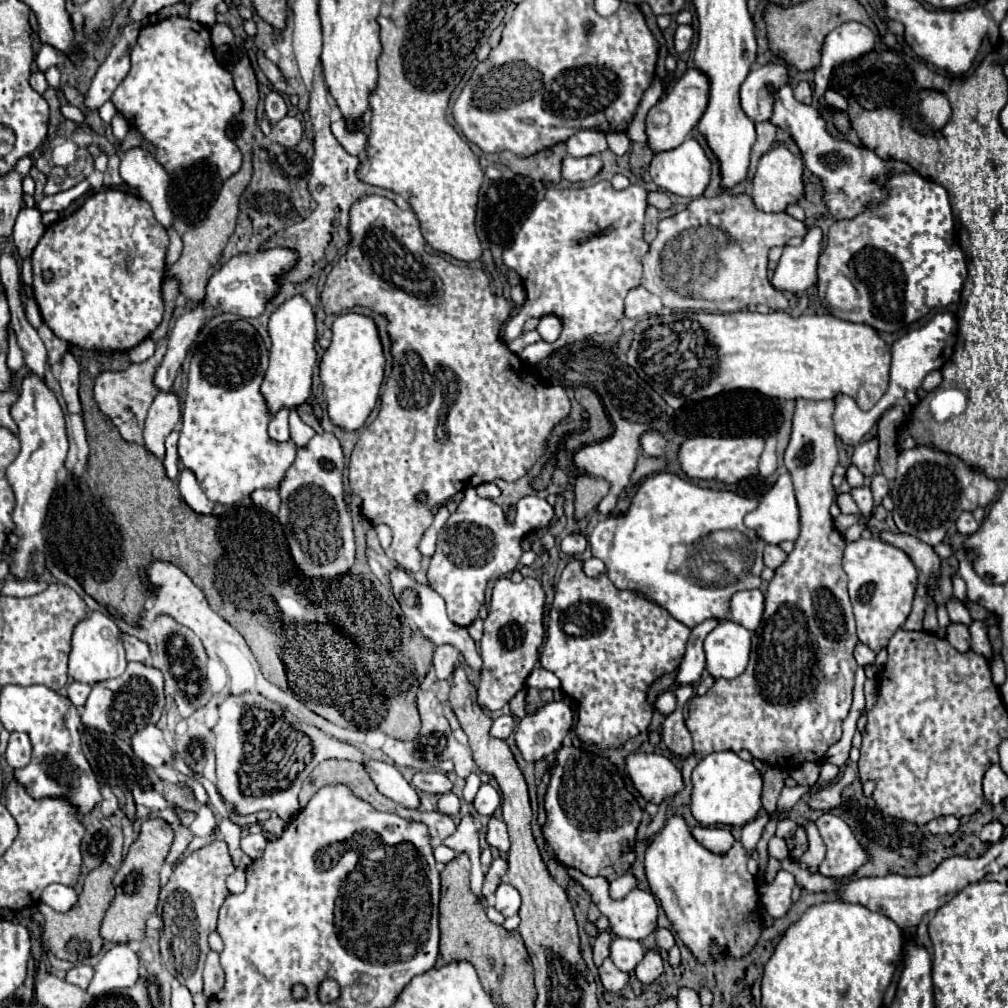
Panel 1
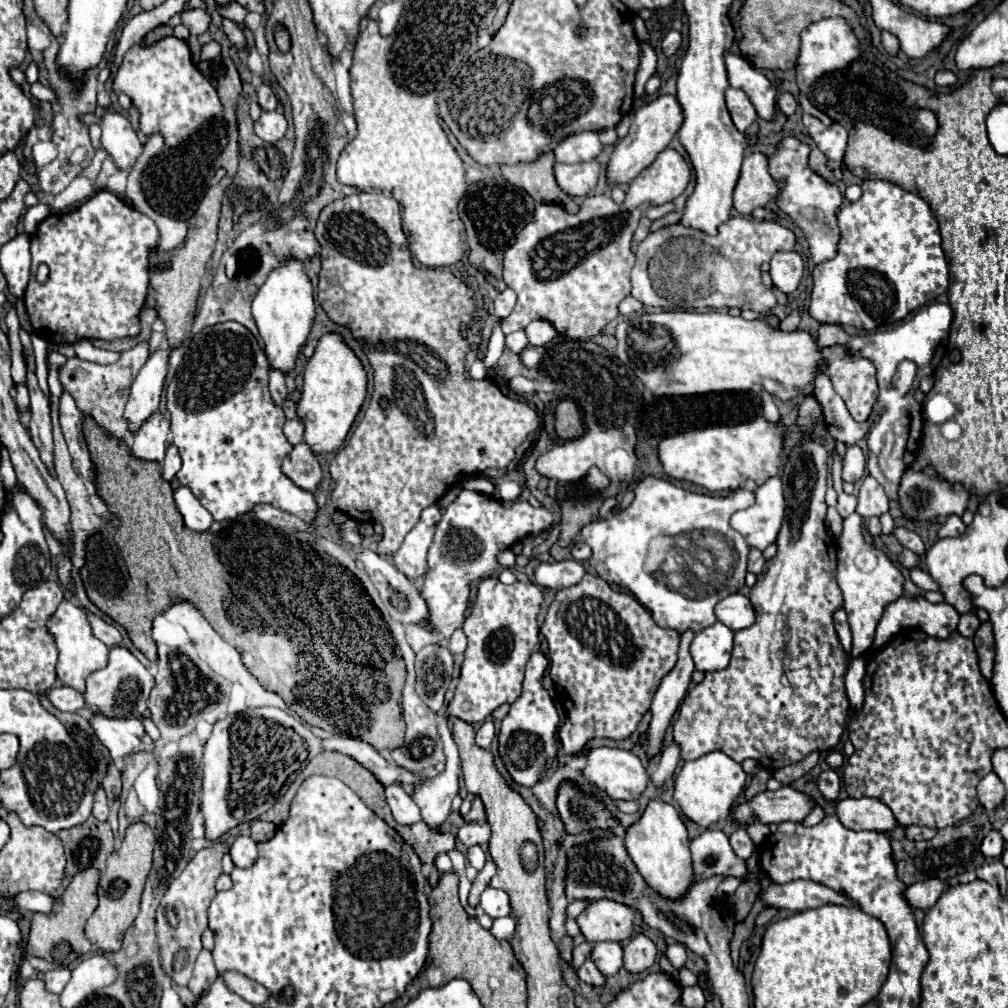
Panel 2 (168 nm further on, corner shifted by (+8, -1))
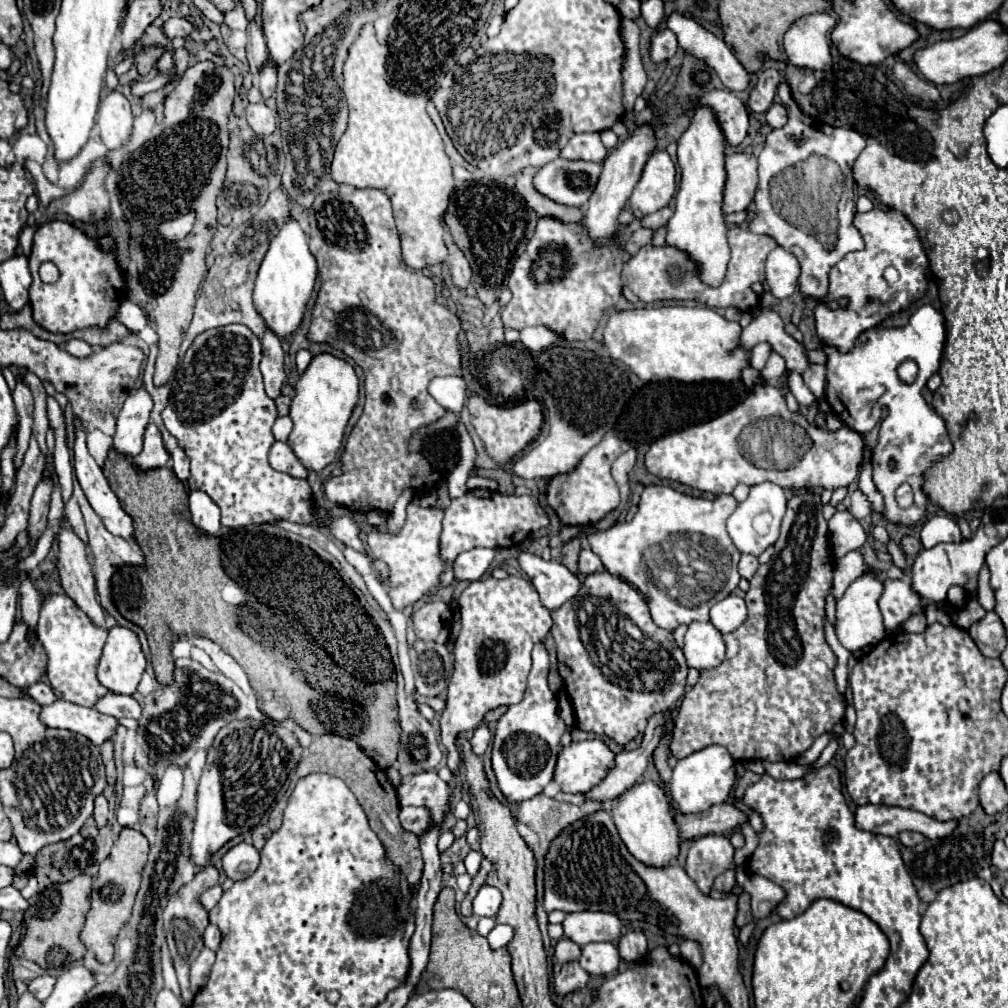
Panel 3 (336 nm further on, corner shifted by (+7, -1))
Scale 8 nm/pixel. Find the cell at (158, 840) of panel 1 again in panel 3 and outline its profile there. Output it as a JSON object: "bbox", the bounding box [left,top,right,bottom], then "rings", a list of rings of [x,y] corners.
{"bbox":[82,828,148,962],"rings":[[[124,828],[120,832],[120,838],[116,840],[116,844],[112,846],[110,856],[100,864],[98,876],[92,884],[92,910],[86,918],[86,924],[82,928],[82,942],[84,946],[94,952],[94,956],[100,962],[110,962],[114,956],[114,940],[120,932],[120,928],[130,920],[132,916],[132,906],[134,906],[134,898],[136,892],[140,888],[140,878],[142,878],[142,870],[148,862],[148,840],[142,832],[132,830],[132,828]]]}

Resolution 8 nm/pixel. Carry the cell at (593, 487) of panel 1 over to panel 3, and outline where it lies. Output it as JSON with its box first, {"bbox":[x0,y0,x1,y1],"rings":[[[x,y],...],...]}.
{"bbox":[562,536,580,574],"rings":[[[580,536],[572,538],[568,544],[562,546],[562,564],[578,574],[578,554],[580,554]]]}

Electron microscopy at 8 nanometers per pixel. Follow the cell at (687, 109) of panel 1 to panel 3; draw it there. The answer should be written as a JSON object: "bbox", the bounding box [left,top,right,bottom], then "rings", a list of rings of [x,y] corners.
{"bbox":[584,124,658,244],"rings":[[[640,124],[636,126],[636,130],[628,136],[628,140],[620,142],[602,162],[604,170],[600,174],[600,180],[596,184],[596,190],[592,192],[588,206],[586,206],[586,218],[584,218],[584,226],[590,230],[590,236],[596,244],[604,244],[616,230],[618,226],[618,214],[624,208],[626,200],[632,194],[632,188],[638,184],[642,170],[650,158],[650,154],[654,152],[658,140],[654,134],[654,128],[650,124]]]}

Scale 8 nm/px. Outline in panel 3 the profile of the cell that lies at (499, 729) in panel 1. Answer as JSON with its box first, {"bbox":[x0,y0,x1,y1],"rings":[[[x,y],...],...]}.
{"bbox":[470,724,492,756],"rings":[[[480,724],[480,726],[474,730],[474,736],[472,736],[472,740],[470,740],[472,750],[474,750],[478,756],[482,756],[482,754],[486,752],[490,740],[492,740],[492,734],[490,734],[488,726],[486,726],[486,724]]]}

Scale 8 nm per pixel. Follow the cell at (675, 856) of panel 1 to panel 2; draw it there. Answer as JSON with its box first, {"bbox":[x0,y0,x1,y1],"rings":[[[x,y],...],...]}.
{"bbox":[625,800,695,898],"rings":[[[649,800],[641,818],[627,828],[625,846],[637,870],[641,872],[641,876],[661,896],[679,898],[695,882],[693,866],[691,866],[691,852],[687,844],[687,828],[679,812],[671,804],[661,802],[661,800]]]}

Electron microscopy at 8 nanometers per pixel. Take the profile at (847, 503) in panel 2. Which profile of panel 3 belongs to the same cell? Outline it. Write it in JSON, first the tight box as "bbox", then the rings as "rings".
{"bbox":[828,508,866,558],"rings":[[[848,508],[838,510],[830,518],[828,530],[830,530],[832,552],[836,558],[840,558],[852,550],[858,550],[866,542],[866,534],[864,534],[860,522],[852,516],[852,512]]]}

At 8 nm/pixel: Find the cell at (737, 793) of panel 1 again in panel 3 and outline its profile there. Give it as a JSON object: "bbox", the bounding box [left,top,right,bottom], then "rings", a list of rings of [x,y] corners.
{"bbox":[670,746,736,814],"rings":[[[708,746],[700,752],[694,752],[692,756],[678,760],[670,778],[670,794],[682,814],[700,814],[716,804],[726,802],[734,782],[736,782],[736,768],[728,750],[722,746]]]}

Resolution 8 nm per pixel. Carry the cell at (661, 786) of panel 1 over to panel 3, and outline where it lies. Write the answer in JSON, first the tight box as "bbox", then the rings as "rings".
{"bbox":[554,738,616,794],"rings":[[[600,738],[582,740],[582,742],[572,742],[568,748],[560,752],[554,778],[560,782],[562,792],[568,792],[568,794],[590,792],[594,786],[598,786],[608,776],[608,772],[614,766],[616,766],[616,752],[610,750],[610,746],[606,746]]]}

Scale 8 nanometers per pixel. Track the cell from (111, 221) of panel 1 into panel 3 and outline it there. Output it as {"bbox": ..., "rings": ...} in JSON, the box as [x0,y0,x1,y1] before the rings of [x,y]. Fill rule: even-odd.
{"bbox":[30,220,128,334],"rings":[[[64,220],[46,222],[36,230],[30,254],[30,272],[30,304],[34,322],[54,334],[70,334],[82,328],[106,328],[118,314],[128,290],[124,272],[116,258],[114,238],[90,238]],[[46,260],[54,262],[60,270],[60,278],[54,284],[44,284],[38,276],[38,268]]]}

